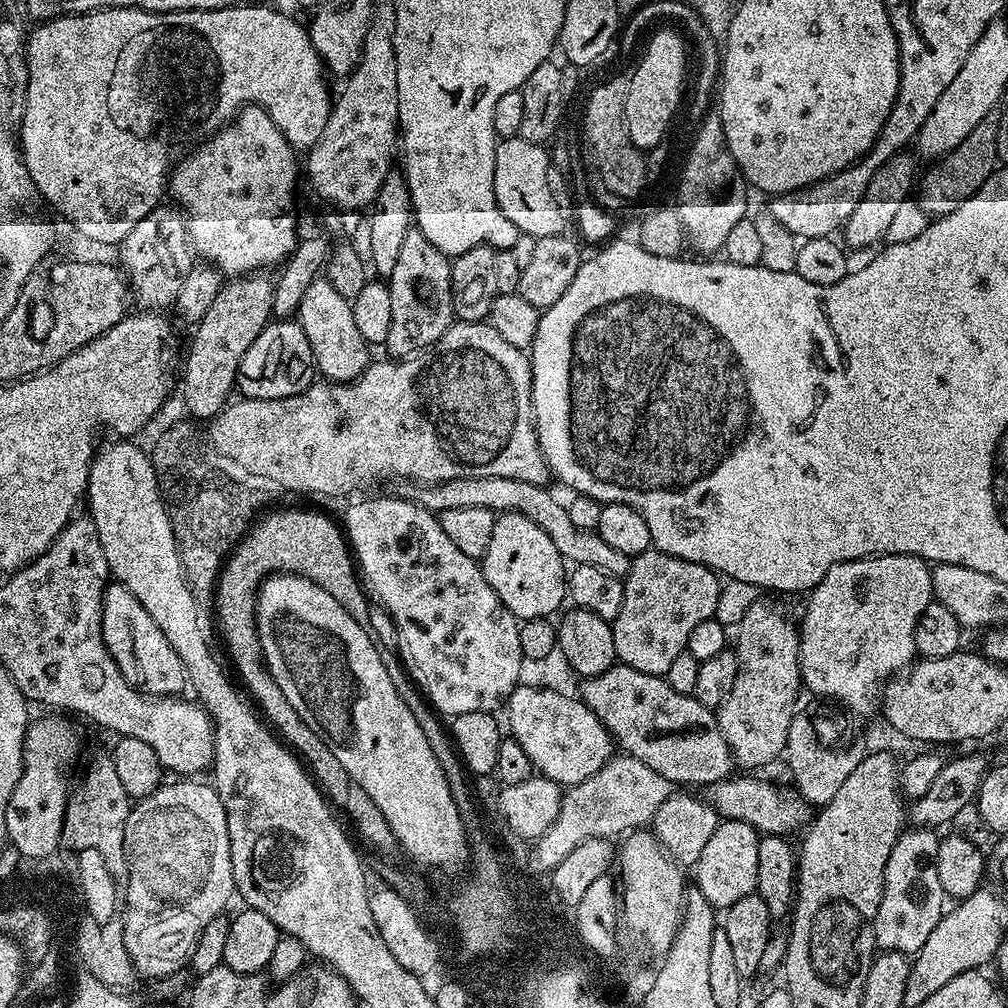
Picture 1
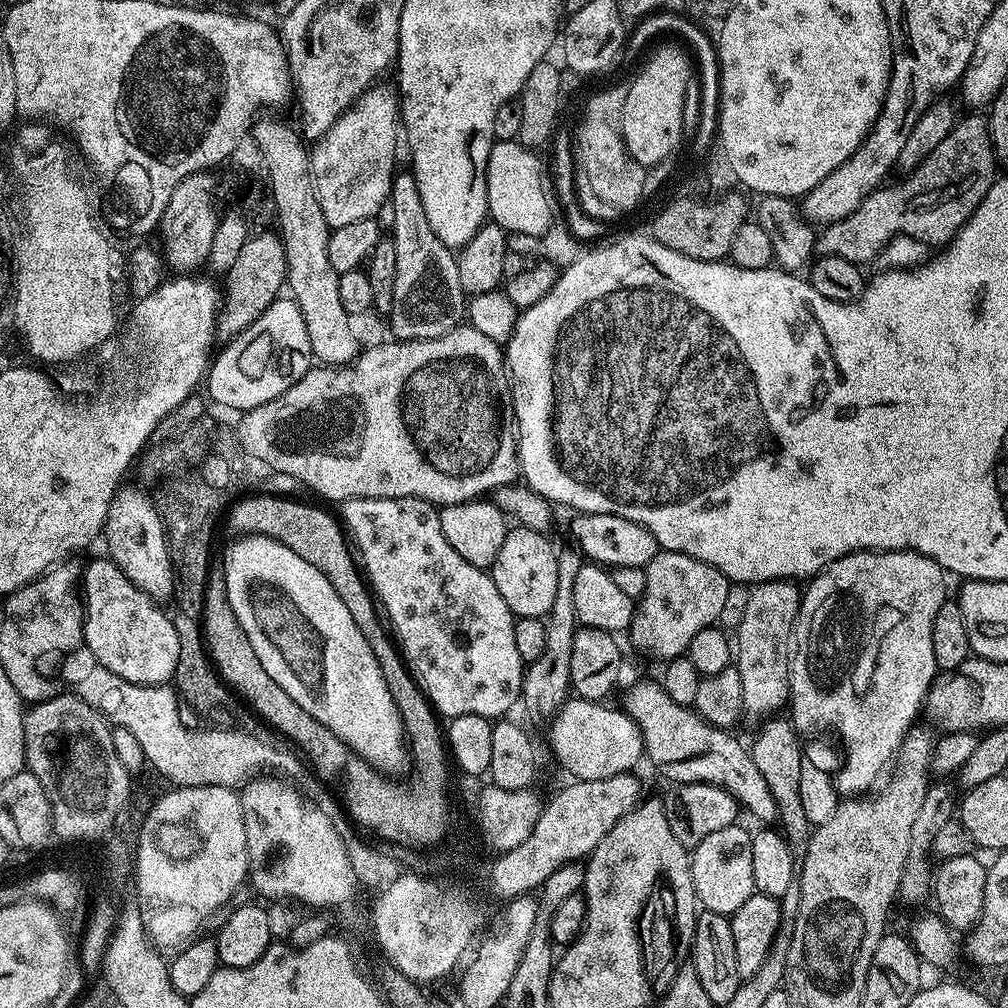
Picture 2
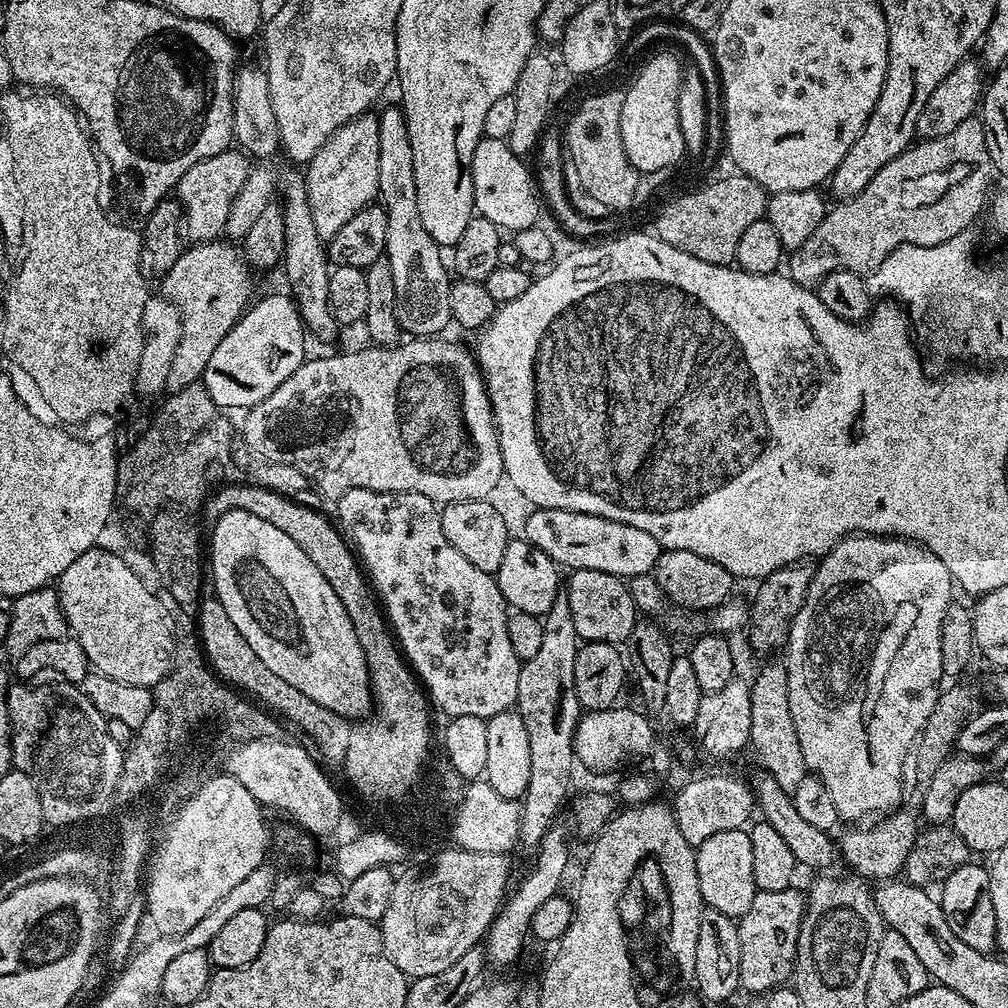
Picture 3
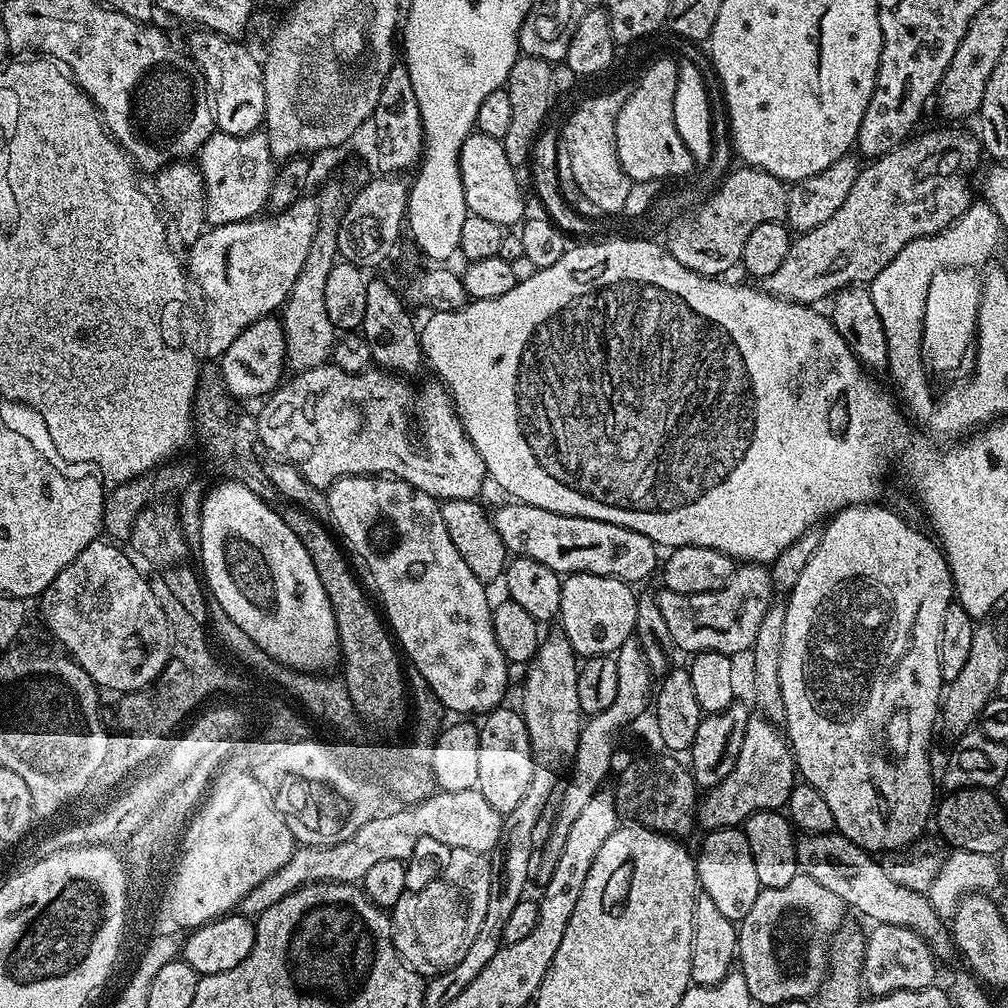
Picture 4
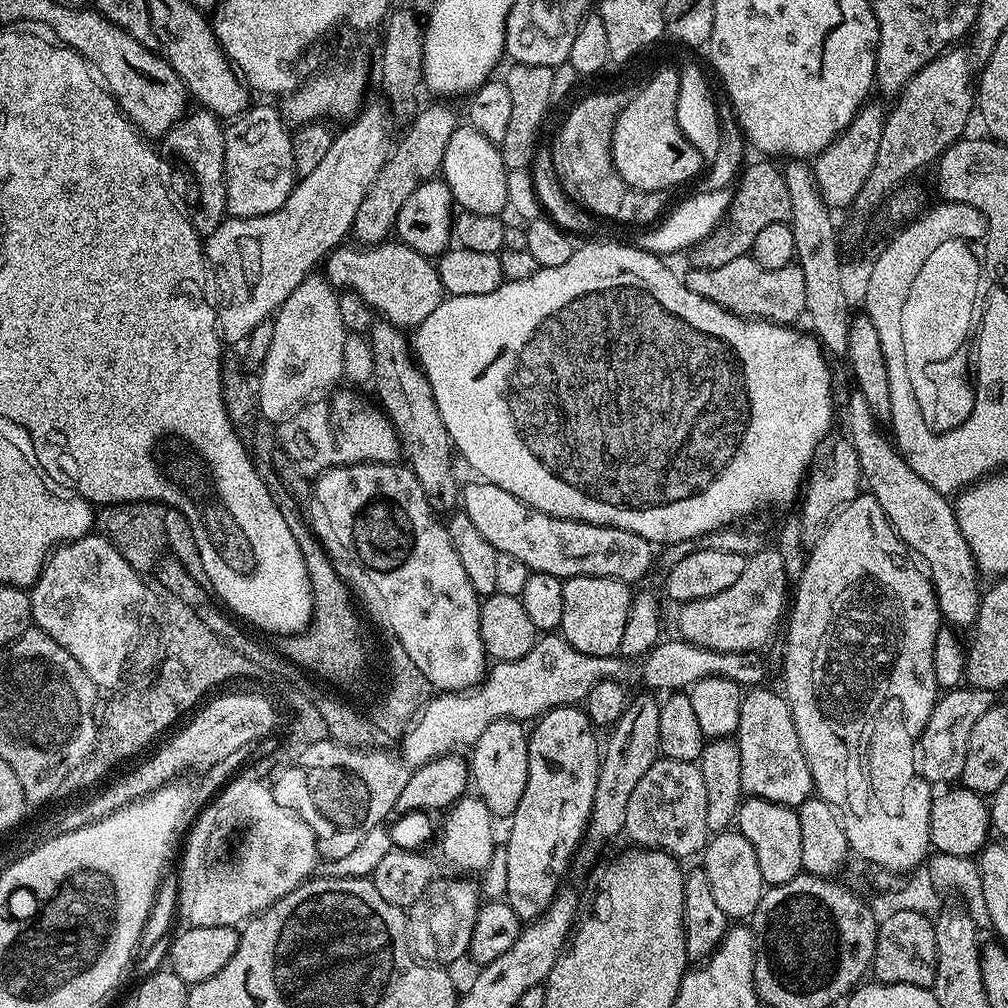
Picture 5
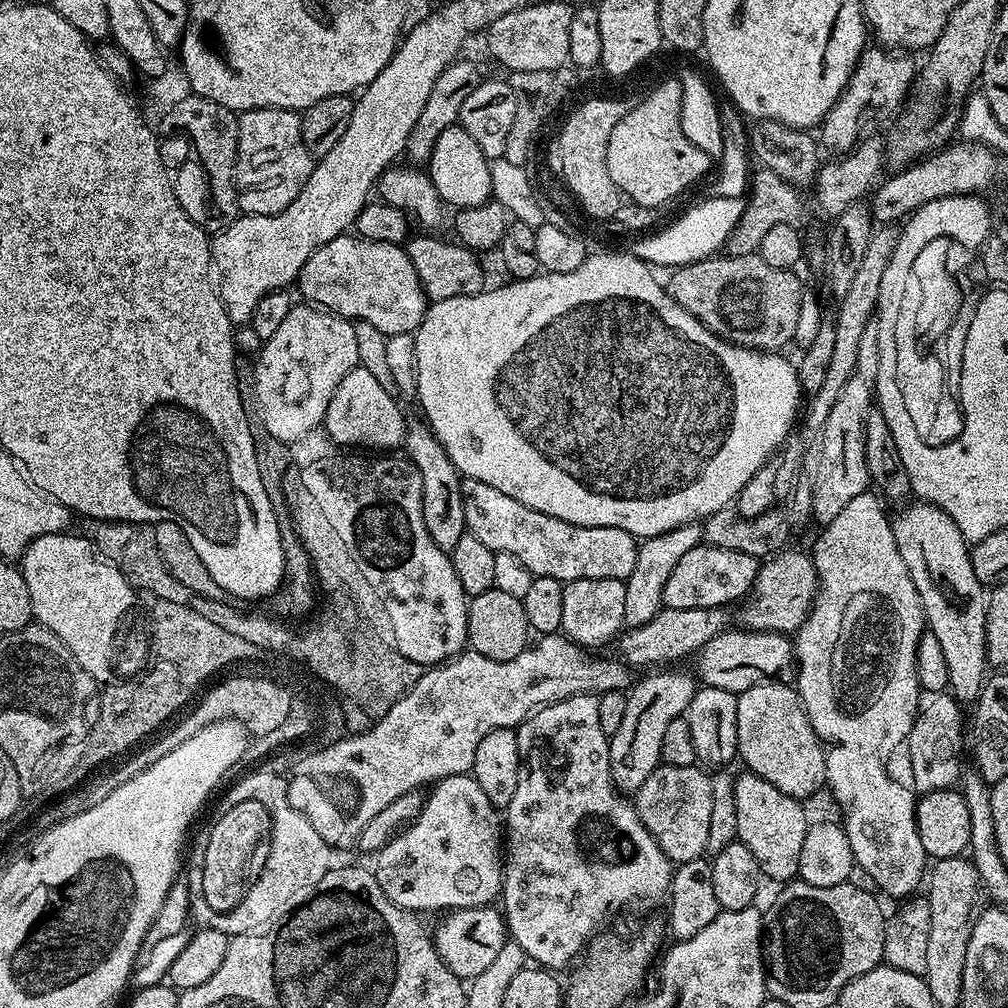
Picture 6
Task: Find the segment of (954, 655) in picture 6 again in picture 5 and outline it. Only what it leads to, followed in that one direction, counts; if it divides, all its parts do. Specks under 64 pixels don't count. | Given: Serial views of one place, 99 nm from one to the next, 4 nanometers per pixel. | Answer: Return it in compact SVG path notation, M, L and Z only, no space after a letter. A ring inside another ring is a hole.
M832 372L832 387L835 403L844 404L844 424L848 427L846 436L858 454L867 491L878 502L878 506L882 506L890 526L909 553L915 554L926 569L941 617L957 630L971 629L980 609L982 587L976 581L976 560L972 557L966 538L962 538L953 501L945 493L934 490L930 482L918 478L914 470L910 470L893 441L880 433L881 425L874 418L870 406L866 406L862 390L858 390L853 381L845 379L844 372Z

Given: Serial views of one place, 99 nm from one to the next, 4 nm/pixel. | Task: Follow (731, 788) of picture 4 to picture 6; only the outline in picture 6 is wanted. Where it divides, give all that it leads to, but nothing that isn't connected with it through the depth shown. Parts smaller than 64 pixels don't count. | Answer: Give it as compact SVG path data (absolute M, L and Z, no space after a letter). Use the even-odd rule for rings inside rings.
M763 684L750 686L750 690L739 693L738 702L738 742L736 750L739 759L744 759L743 767L753 772L758 778L766 778L770 786L782 790L782 794L792 796L795 800L807 801L807 796L815 794L819 788L825 787L824 778L824 746L814 734L803 706L800 695L792 684Z

